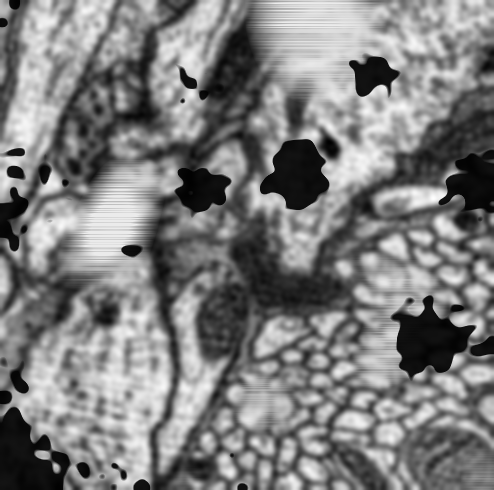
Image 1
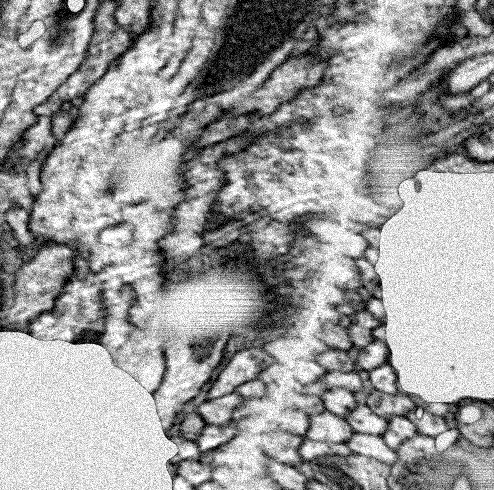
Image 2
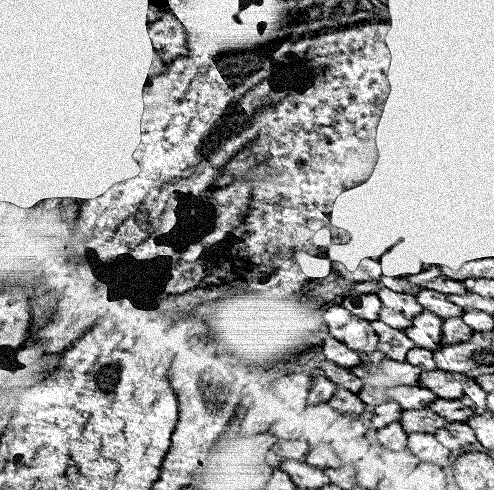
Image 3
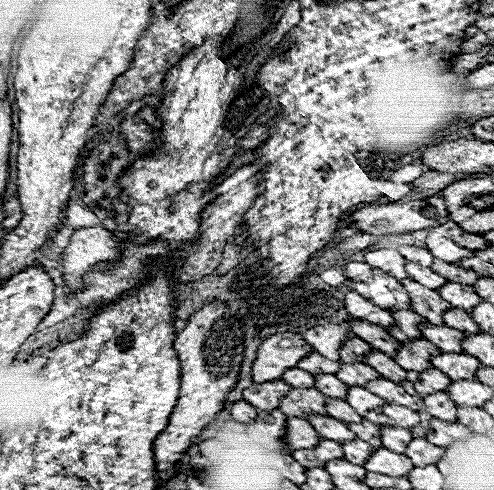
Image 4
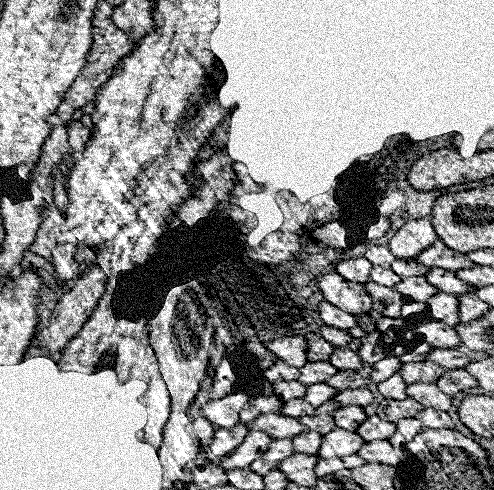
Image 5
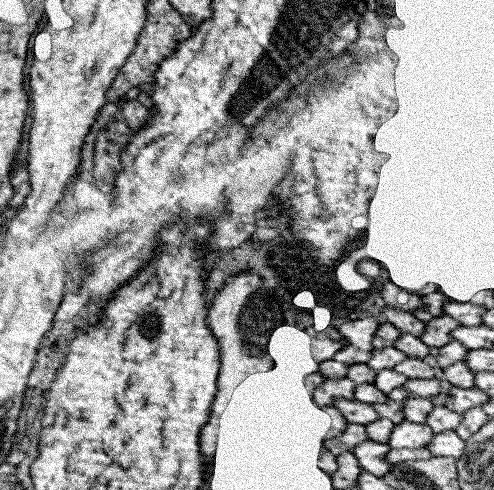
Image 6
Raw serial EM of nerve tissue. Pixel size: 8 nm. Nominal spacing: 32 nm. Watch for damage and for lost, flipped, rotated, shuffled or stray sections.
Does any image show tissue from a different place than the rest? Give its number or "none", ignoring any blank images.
none

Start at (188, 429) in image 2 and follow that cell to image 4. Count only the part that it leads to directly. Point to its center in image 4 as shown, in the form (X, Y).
(242, 413)

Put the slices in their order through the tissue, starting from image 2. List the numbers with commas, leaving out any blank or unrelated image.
2, 5, 3, 6, 4, 1

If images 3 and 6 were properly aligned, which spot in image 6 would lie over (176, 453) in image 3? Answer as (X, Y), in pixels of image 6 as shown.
(224, 396)

